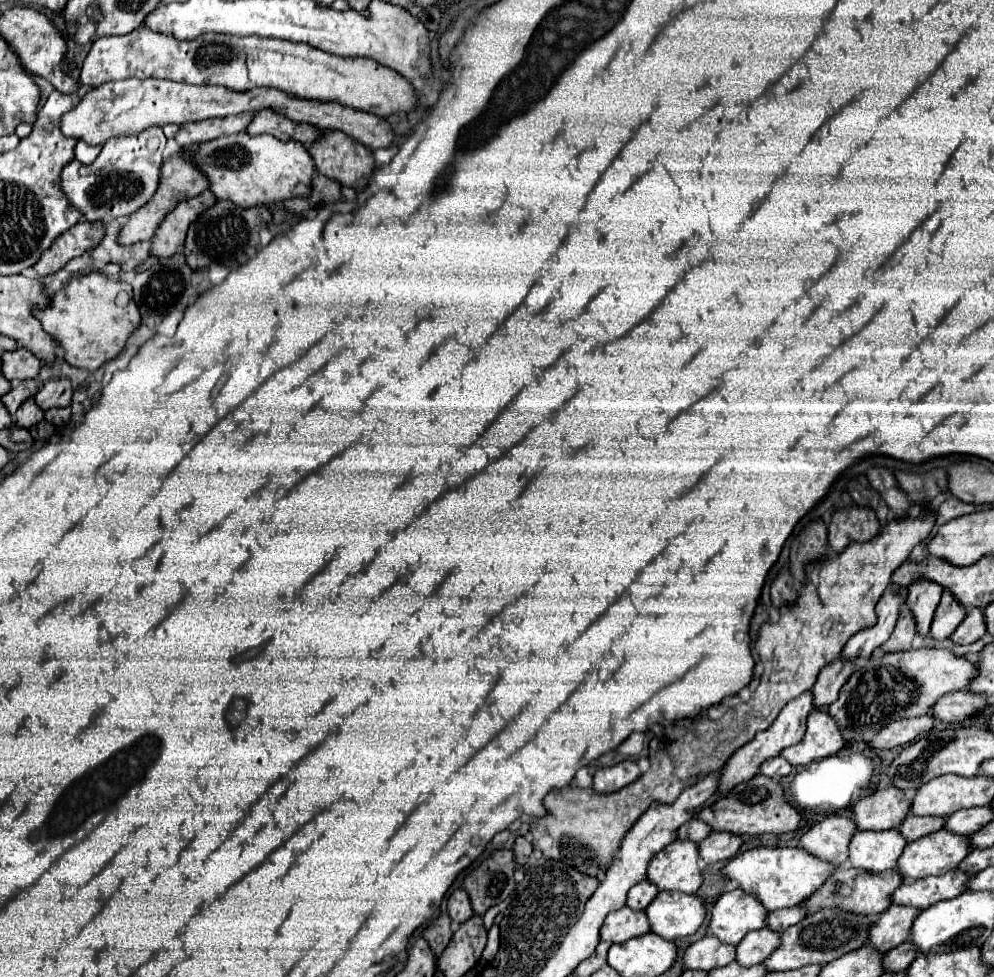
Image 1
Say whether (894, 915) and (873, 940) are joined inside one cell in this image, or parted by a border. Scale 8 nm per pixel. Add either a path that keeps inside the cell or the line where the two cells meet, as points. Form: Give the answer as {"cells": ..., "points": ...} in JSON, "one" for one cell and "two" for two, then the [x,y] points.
{"cells":"one","points":[[885,928]]}

